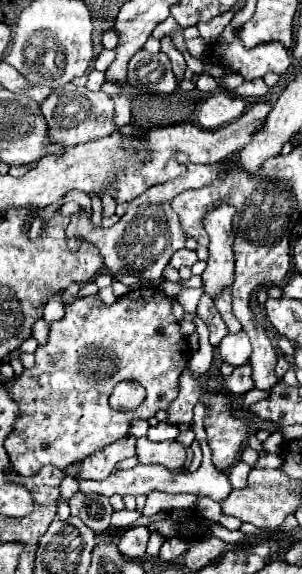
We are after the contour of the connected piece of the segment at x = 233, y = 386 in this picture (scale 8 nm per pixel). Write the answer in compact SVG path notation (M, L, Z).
M242 365L242 367L236 367L232 375L224 377L224 389L232 395L244 395L246 391L250 391L254 387L252 383L252 377L250 377L252 371L248 371L248 365Z

